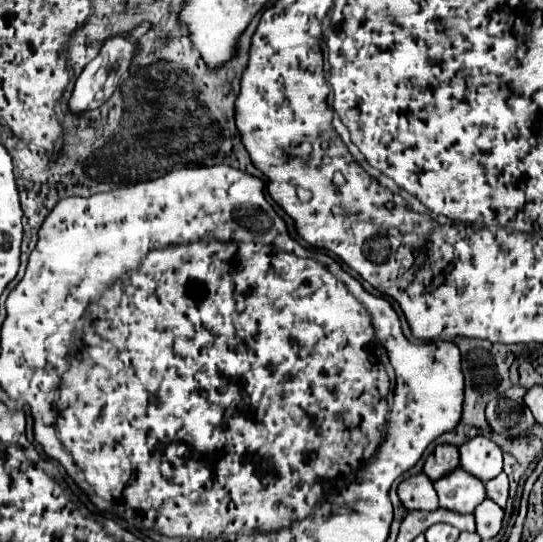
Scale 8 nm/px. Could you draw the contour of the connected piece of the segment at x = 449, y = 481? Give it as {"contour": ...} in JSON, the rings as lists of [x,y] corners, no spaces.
{"contour":[[[461,468],[439,478],[435,482],[435,490],[439,496],[439,506],[459,514],[473,514],[473,510],[485,500],[483,482],[475,480],[475,476]]]}

